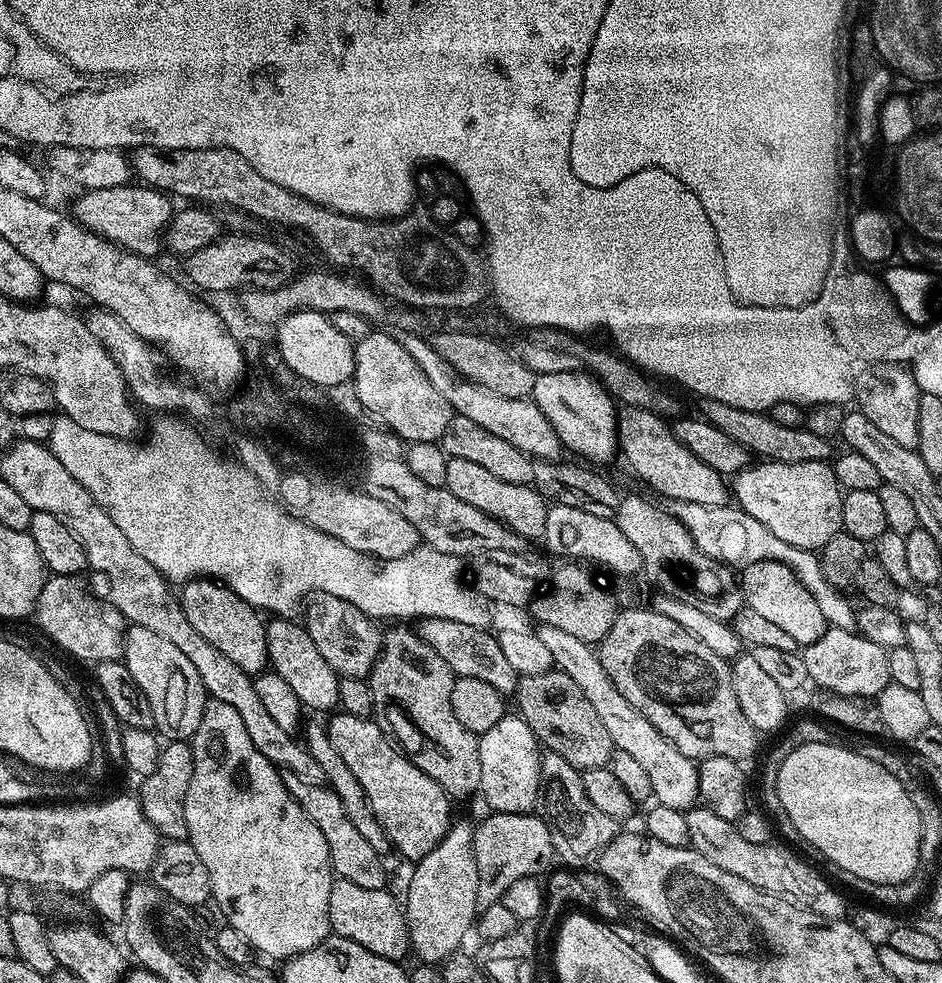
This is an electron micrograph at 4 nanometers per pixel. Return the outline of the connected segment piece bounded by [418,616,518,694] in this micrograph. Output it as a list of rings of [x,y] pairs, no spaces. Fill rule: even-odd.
[[[423,617],[419,621],[418,631],[421,638],[426,641],[435,652],[450,666],[453,677],[482,678],[482,682],[490,682],[494,690],[505,694],[515,693],[517,675],[514,666],[502,654],[502,646],[495,635],[491,636],[488,628],[470,626],[464,622],[450,618]]]

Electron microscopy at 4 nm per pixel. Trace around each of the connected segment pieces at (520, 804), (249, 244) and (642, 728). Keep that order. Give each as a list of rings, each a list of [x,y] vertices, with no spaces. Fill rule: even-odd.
[[[506,714],[480,736],[482,782],[479,795],[492,812],[531,813],[536,807],[542,745],[519,714]]]
[[[230,234],[232,236],[221,238],[215,244],[211,244],[201,252],[194,253],[193,256],[187,257],[188,278],[201,288],[199,291],[204,292],[236,292],[241,290],[259,290],[269,292],[285,288],[292,283],[298,276],[296,264],[292,261],[292,256],[284,248],[279,248],[272,240],[259,240],[256,236],[236,236],[240,234]]]
[[[539,625],[535,629],[536,637],[550,650],[553,665],[559,671],[570,674],[574,683],[582,689],[582,694],[590,701],[590,706],[602,718],[602,726],[606,726],[606,734],[610,734],[612,747],[615,750],[626,750],[646,770],[650,778],[652,795],[655,803],[662,806],[674,806],[674,810],[687,812],[688,809],[697,807],[700,800],[698,790],[698,764],[690,759],[682,750],[678,750],[665,738],[662,733],[639,712],[610,682],[606,670],[602,666],[599,655],[594,651],[593,645],[582,642],[578,638],[558,630],[555,626]]]

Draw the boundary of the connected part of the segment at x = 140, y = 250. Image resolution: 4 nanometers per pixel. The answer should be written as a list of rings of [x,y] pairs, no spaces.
[[[125,186],[85,191],[76,200],[74,216],[89,232],[103,236],[105,240],[115,244],[125,252],[135,252],[137,256],[156,258],[166,240],[166,233],[174,217],[173,201],[165,193],[147,186]]]

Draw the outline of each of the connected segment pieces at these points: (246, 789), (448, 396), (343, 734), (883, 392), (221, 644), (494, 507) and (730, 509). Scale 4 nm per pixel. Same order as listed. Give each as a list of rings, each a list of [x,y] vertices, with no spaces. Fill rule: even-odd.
[[[209,699],[202,714],[202,722],[192,735],[190,743],[194,754],[194,778],[190,778],[190,790],[186,790],[187,843],[192,844],[194,850],[198,850],[198,858],[206,862],[210,874],[212,900],[222,908],[227,927],[238,930],[238,934],[249,940],[257,953],[264,955],[265,952],[266,955],[273,956],[277,962],[283,962],[318,946],[330,935],[330,890],[334,879],[330,850],[326,846],[326,838],[322,838],[322,830],[318,830],[318,826],[310,822],[306,810],[302,810],[302,806],[298,806],[290,790],[286,790],[281,769],[271,764],[262,754],[258,754],[258,746],[250,742],[250,734],[246,734],[246,725],[242,722],[242,714],[238,714],[234,706],[226,706],[226,702],[221,700]]]
[[[399,331],[396,337],[400,345],[414,358],[414,362],[418,362],[426,378],[433,383],[434,390],[438,391],[442,398],[445,398],[447,404],[457,415],[485,427],[490,434],[505,439],[512,446],[516,446],[532,456],[533,459],[542,462],[556,462],[561,459],[560,454],[564,452],[563,444],[552,423],[531,399],[506,398],[499,392],[492,392],[488,388],[460,378],[450,362],[446,362],[434,350],[432,344],[426,338],[422,339],[419,333]]]
[[[343,710],[337,711],[332,718],[333,720],[327,721],[326,724],[330,742],[334,745],[334,750],[338,750],[338,755],[345,760],[346,766],[350,766],[350,774],[358,778],[358,786],[362,786],[378,822],[382,822],[382,830],[386,830],[388,841],[391,842],[393,849],[397,853],[400,851],[399,855],[406,860],[418,861],[426,858],[426,854],[430,854],[430,850],[434,850],[434,846],[442,842],[442,838],[454,823],[453,801],[442,790],[442,786],[434,782],[434,778],[427,776],[416,763],[404,755],[403,751],[386,735],[385,729],[383,727],[380,729],[375,724],[375,719],[346,714]]]
[[[877,364],[869,367],[859,377],[854,396],[860,404],[858,411],[866,414],[882,434],[894,438],[898,446],[914,448],[918,446],[918,402],[922,393],[916,385],[916,377],[903,364]]]
[[[211,578],[190,580],[181,588],[184,589],[179,589],[178,595],[186,622],[190,622],[190,626],[210,642],[210,646],[222,650],[222,654],[226,654],[226,658],[230,658],[230,662],[243,672],[259,674],[269,667],[266,624],[263,619],[260,621],[261,613],[257,609],[234,594],[232,588],[226,588]]]
[[[451,458],[447,463],[446,486],[454,498],[462,498],[462,502],[474,506],[474,510],[482,510],[482,514],[499,520],[510,531],[523,536],[525,541],[539,541],[543,537],[549,505],[535,487],[502,482],[502,478],[494,478],[494,474],[488,473],[484,467],[477,466],[475,462],[466,462],[463,458]]]
[[[668,500],[666,510],[688,531],[690,538],[694,540],[694,546],[710,559],[727,564],[733,570],[749,568],[754,562],[784,564],[796,575],[798,582],[802,582],[802,586],[810,590],[814,602],[818,602],[818,607],[822,610],[825,625],[847,632],[856,628],[857,609],[852,609],[851,602],[844,597],[847,595],[841,589],[826,582],[826,574],[822,574],[819,555],[813,549],[790,546],[790,542],[782,542],[782,538],[770,534],[770,530],[766,530],[766,526],[758,522],[758,518],[750,518],[746,510],[731,503],[702,506],[702,502]]]

